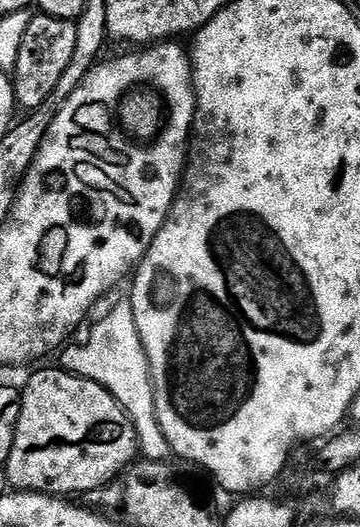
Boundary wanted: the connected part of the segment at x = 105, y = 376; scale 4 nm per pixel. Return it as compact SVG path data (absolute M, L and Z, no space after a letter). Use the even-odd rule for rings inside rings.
M130 298L123 300L108 313L104 319L95 323L95 328L87 335L84 343L76 347L67 345L62 348L62 370L79 375L82 379L93 381L104 387L112 397L123 406L123 411L135 426L135 435L139 438L138 454L144 460L158 465L173 452L165 433L161 433L161 425L157 421L157 405L155 390L151 384L151 370L145 349L141 345L141 337L137 333L137 321L133 317Z

